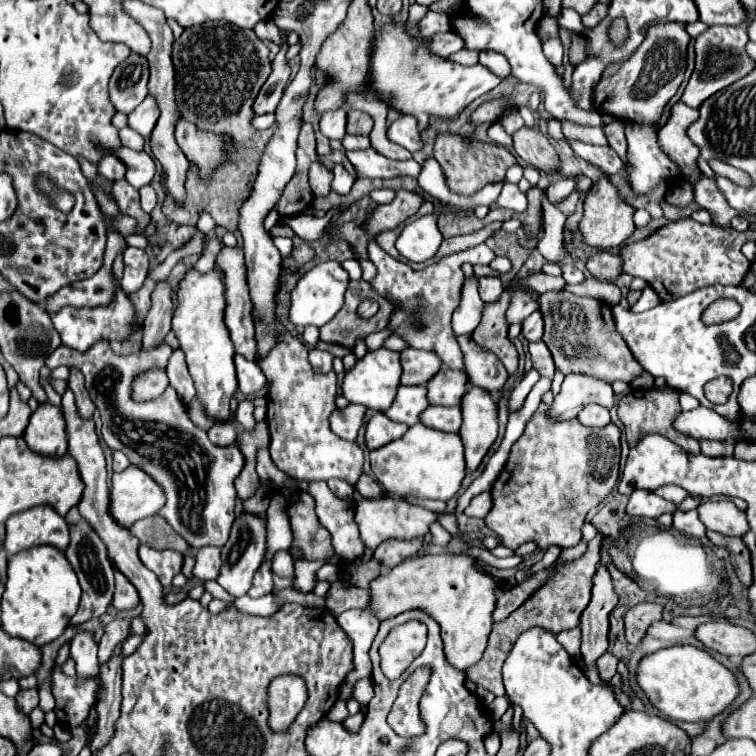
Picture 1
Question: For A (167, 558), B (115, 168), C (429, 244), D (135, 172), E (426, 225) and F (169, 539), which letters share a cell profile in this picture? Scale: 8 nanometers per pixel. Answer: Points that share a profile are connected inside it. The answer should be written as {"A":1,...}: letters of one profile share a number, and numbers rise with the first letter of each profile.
{"A":1,"B":2,"C":3,"D":4,"E":3,"F":5}

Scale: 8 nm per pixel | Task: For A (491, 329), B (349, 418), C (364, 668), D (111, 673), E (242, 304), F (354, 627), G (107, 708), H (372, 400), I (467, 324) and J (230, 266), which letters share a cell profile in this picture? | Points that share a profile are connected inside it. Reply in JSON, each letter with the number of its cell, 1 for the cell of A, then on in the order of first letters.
{"A":1,"B":2,"C":3,"D":4,"E":5,"F":3,"G":4,"H":6,"I":7,"J":5}

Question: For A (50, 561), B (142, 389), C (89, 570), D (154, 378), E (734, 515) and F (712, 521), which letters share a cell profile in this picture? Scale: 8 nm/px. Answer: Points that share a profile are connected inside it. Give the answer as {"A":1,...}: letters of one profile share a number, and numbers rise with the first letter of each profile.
{"A":1,"B":2,"C":3,"D":2,"E":4,"F":4}

